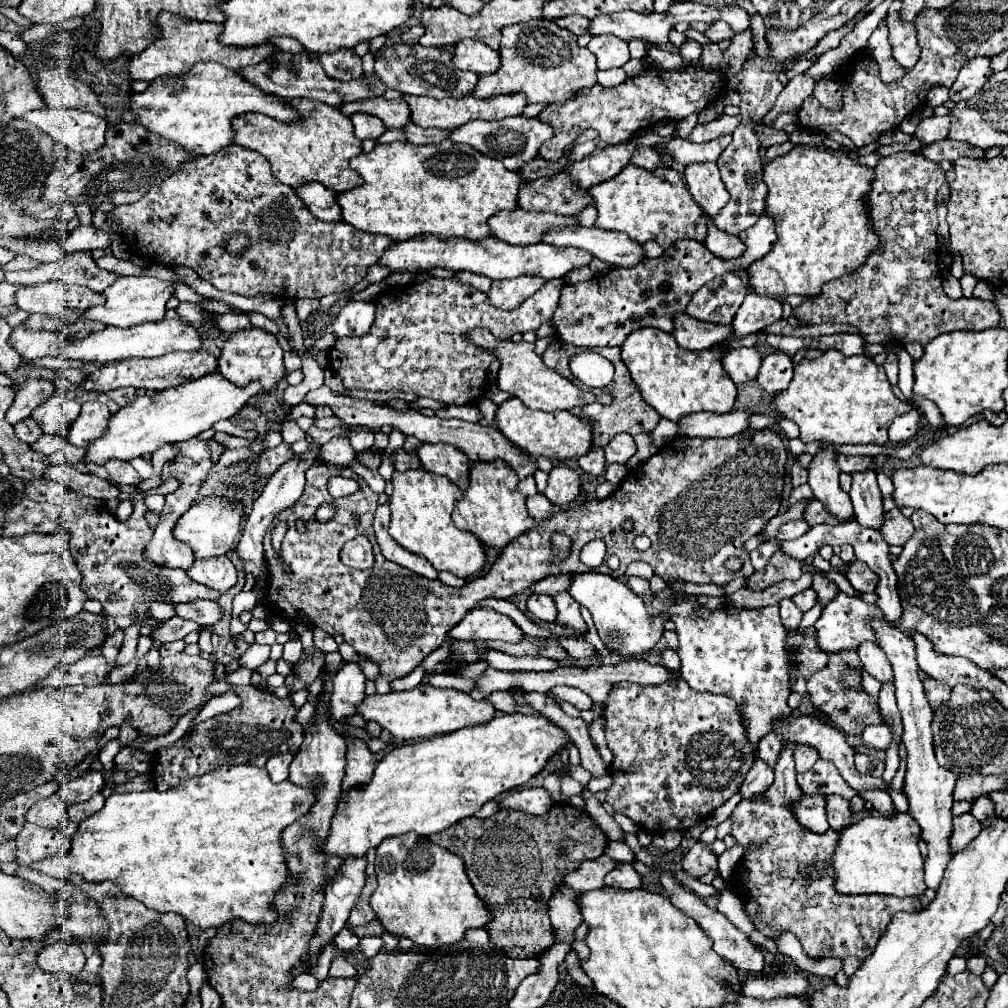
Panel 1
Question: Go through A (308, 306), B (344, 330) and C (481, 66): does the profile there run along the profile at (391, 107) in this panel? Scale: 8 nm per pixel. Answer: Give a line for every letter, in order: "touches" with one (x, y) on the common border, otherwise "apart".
A: apart
B: apart
C: apart

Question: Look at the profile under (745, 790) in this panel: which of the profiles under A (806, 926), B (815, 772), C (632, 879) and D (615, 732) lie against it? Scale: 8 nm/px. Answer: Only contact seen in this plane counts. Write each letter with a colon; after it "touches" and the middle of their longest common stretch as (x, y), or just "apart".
A: touches (765, 791)
B: apart
C: apart
D: touches (745, 775)

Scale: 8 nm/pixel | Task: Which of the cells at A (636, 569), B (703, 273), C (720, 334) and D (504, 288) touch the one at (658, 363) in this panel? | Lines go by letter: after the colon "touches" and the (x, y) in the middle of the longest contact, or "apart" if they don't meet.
A: apart
B: touches (642, 328)
C: touches (693, 350)
D: apart

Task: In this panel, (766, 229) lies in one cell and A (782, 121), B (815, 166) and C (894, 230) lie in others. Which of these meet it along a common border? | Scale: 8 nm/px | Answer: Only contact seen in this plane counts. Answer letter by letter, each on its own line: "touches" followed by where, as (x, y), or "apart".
A: apart
B: touches (776, 238)
C: apart

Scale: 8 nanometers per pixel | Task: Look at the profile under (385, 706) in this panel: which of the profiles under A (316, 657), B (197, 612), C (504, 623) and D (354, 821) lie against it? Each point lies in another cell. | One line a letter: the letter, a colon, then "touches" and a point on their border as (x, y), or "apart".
A: apart
B: apart
C: apart
D: touches (453, 731)

